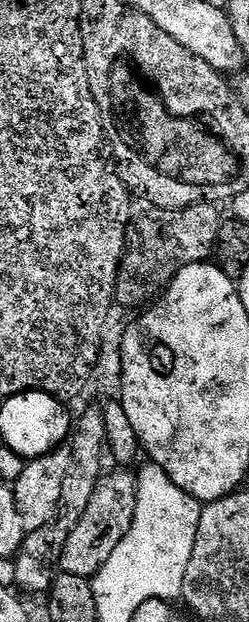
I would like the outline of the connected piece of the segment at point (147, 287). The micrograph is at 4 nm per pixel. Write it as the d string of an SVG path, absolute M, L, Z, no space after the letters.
M207 202L185 209L147 210L132 216L127 243L115 277L116 306L141 309L154 302L187 265L204 264L212 257L223 235L223 220L216 204Z

